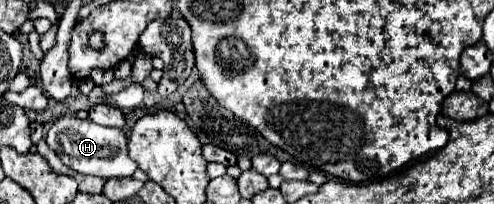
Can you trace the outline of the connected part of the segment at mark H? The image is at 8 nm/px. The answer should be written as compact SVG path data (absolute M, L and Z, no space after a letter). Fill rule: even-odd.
M75 115L59 117L45 137L47 145L59 155L59 159L81 175L99 175L103 179L111 177L131 177L137 165L127 155L127 137L117 127L103 127L91 119L79 119Z

